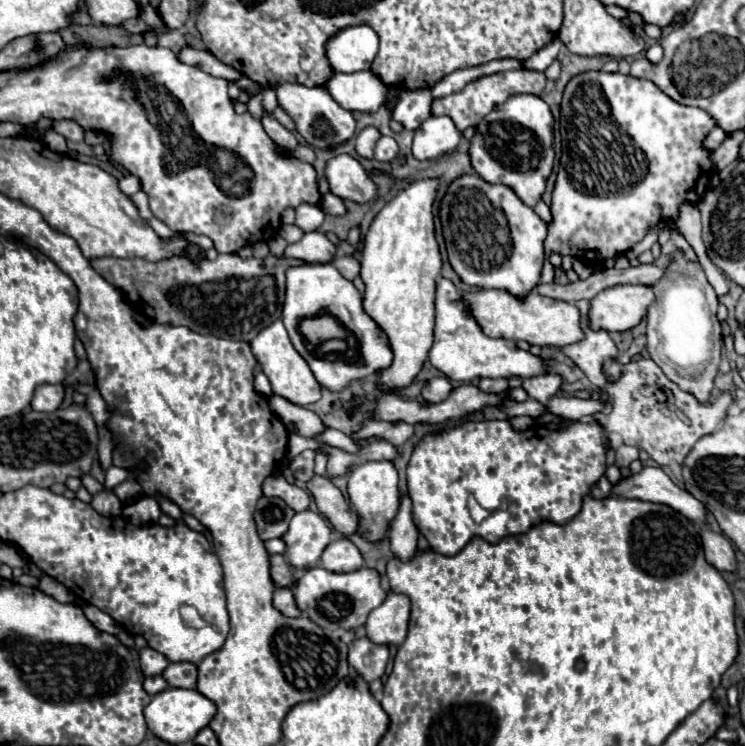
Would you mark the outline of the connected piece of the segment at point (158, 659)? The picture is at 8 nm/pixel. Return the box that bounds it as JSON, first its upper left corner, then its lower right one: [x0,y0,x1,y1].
[140,647,168,675]

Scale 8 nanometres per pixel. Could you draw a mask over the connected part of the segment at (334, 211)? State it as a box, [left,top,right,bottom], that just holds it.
[320,193,346,215]

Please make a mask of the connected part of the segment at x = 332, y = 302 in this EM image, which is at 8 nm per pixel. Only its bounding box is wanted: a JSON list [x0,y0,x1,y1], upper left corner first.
[282,263,392,391]

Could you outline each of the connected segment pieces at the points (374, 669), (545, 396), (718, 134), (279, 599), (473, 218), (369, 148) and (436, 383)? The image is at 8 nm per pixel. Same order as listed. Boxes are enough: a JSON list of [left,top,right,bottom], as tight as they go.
[[348,637,388,683],[522,373,562,403],[704,127,726,151],[272,587,300,617],[440,175,546,299],[356,127,380,159],[422,377,452,403]]

